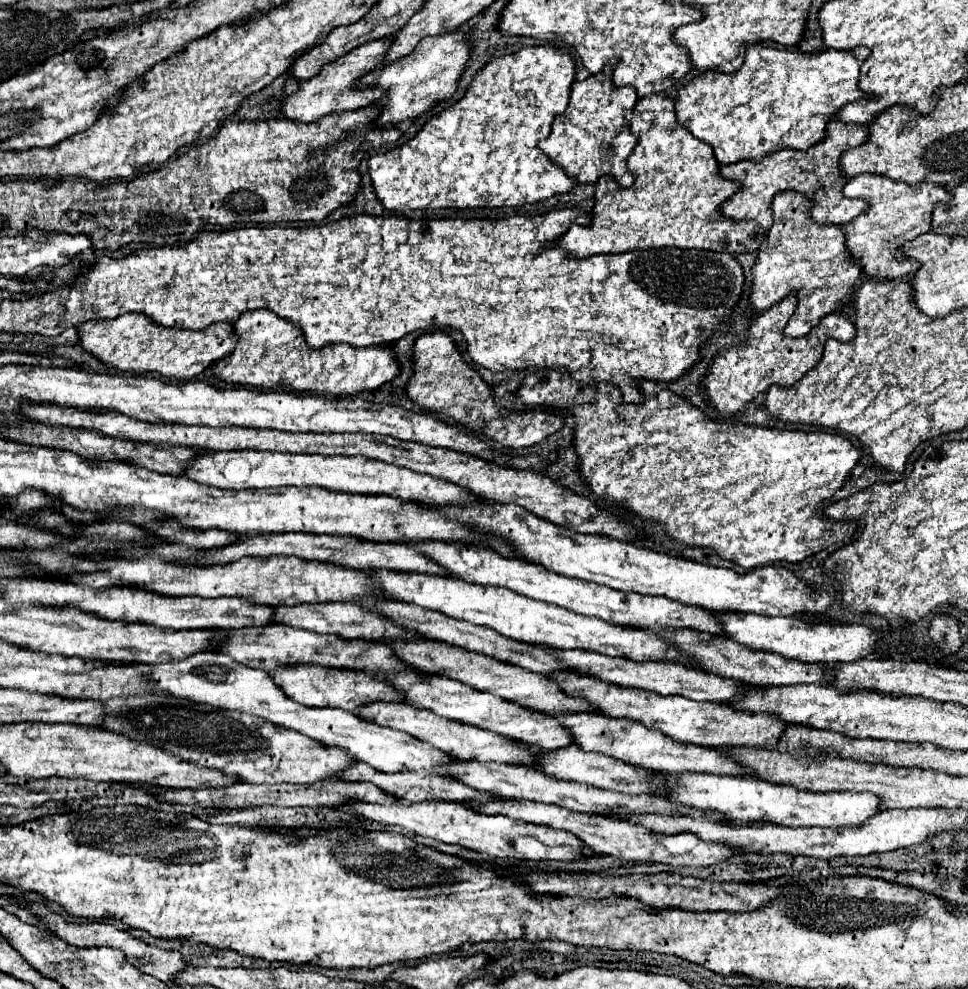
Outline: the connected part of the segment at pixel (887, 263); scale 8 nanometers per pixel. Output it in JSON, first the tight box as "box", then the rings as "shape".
{"box":[842,174,950,280],"shape":[[[874,174],[854,176],[854,180],[848,180],[844,184],[842,194],[848,198],[866,200],[870,206],[866,212],[856,216],[848,224],[842,224],[842,232],[846,236],[848,254],[862,266],[862,272],[872,280],[898,280],[908,278],[910,272],[914,274],[914,268],[918,264],[906,260],[902,252],[898,252],[898,248],[902,248],[904,242],[928,232],[934,204],[950,200],[946,188],[942,186],[920,184],[918,188],[914,188],[902,182],[894,182],[888,176]]]}

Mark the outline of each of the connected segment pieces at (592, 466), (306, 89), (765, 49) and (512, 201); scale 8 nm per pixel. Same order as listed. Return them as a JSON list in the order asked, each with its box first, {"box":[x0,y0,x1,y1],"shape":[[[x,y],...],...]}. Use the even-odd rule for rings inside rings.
[{"box":[516,370,860,570],"shape":[[[544,370],[542,376],[526,376],[516,392],[516,402],[540,408],[548,402],[548,396],[564,396],[564,392],[576,392],[568,412],[576,420],[574,450],[586,488],[596,498],[604,498],[606,504],[622,500],[622,506],[644,522],[664,526],[666,536],[674,542],[690,548],[710,548],[720,558],[750,570],[774,562],[800,562],[854,532],[854,524],[828,520],[820,512],[824,500],[842,488],[850,470],[860,460],[860,450],[838,434],[756,426],[740,428],[740,424],[736,434],[736,424],[714,422],[660,382],[640,380],[644,402],[628,404],[614,384],[582,386],[558,370]]]},{"box":[280,38,386,122],"shape":[[[386,38],[358,46],[346,56],[334,62],[328,62],[314,78],[300,82],[300,90],[292,94],[284,94],[284,100],[280,100],[280,114],[288,120],[314,122],[326,114],[344,112],[344,110],[360,110],[360,108],[372,106],[378,100],[378,96],[382,96],[382,92],[378,92],[378,88],[366,88],[366,92],[354,92],[354,84],[358,82],[360,76],[374,70],[382,62],[384,54],[386,54]]]},{"box":[676,44,868,164],"shape":[[[754,44],[748,48],[744,64],[734,74],[722,74],[716,70],[704,72],[686,86],[678,88],[676,98],[676,116],[678,122],[690,130],[698,140],[712,144],[714,156],[720,164],[736,164],[742,160],[760,162],[766,156],[782,150],[808,150],[812,144],[822,140],[828,120],[848,102],[854,102],[862,96],[858,88],[858,76],[862,60],[868,52],[864,48],[856,50],[818,50],[818,52],[796,52],[770,48],[764,44]]]},{"box":[368,46,576,214],"shape":[[[524,46],[516,54],[494,58],[472,78],[468,92],[458,102],[432,116],[412,140],[368,160],[368,172],[378,202],[388,212],[410,214],[414,210],[434,208],[516,207],[568,192],[576,182],[548,160],[538,148],[538,140],[548,138],[552,120],[566,110],[574,74],[572,56],[554,46]]]}]

